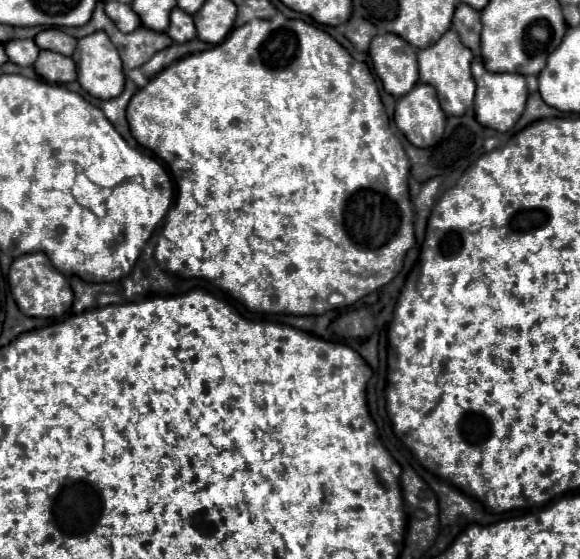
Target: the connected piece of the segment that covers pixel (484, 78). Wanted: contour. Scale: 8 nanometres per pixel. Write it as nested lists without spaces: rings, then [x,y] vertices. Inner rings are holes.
[[[474,57],[472,61],[472,77],[476,81],[476,97],[474,97],[474,111],[476,119],[490,129],[496,131],[508,131],[514,127],[514,123],[520,119],[520,115],[526,109],[526,99],[528,99],[528,87],[526,87],[526,77],[520,73],[490,73],[484,67],[482,57]]]

